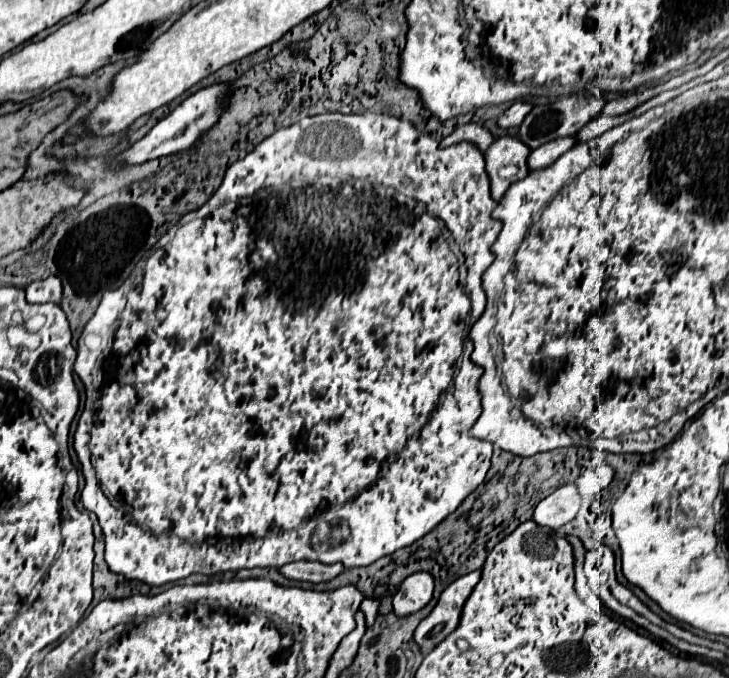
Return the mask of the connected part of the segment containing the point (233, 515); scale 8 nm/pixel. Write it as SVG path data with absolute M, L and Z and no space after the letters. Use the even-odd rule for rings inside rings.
M389 114L307 116L289 128L277 130L273 136L257 144L245 158L231 164L219 190L205 206L199 208L199 216L179 226L175 238L149 256L141 282L131 290L133 278L129 278L117 290L103 294L95 316L87 322L79 338L73 370L87 388L95 388L95 398L99 400L95 420L89 418L87 422L81 414L75 430L73 446L85 476L85 488L81 490L79 500L85 510L97 514L105 536L105 562L109 570L123 574L127 580L163 586L195 572L217 574L241 568L281 568L297 560L317 560L323 564L341 562L345 568L369 566L375 560L423 538L453 510L457 510L457 506L483 482L493 454L491 442L469 436L469 428L481 416L477 382L483 370L469 360L473 344L469 338L463 340L465 318L469 312L475 322L485 308L481 274L487 270L489 262L493 262L491 244L501 232L501 222L491 218L493 208L495 200L489 192L485 154L477 146L461 142L457 146L439 148L435 138L417 132L411 122L403 122ZM443 228L451 232L455 244L465 256L467 279L464 290L459 286L457 256L449 248ZM91 370L99 372L97 382L101 386L91 386Z

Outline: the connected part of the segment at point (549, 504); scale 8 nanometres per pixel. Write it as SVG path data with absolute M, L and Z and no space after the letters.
M565 484L557 488L551 496L547 496L541 504L537 504L533 520L541 526L559 528L571 522L581 508L581 496L573 484Z

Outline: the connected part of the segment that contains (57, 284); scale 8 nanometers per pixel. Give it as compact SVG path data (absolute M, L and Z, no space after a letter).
M45 278L45 280L37 280L33 284L29 284L25 288L25 298L31 304L45 304L45 302L55 302L59 304L61 300L61 280L59 278Z

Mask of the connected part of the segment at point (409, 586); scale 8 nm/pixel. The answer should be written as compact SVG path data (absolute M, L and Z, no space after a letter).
M415 572L399 586L399 592L393 596L393 612L403 618L421 610L433 594L433 576L427 572Z

